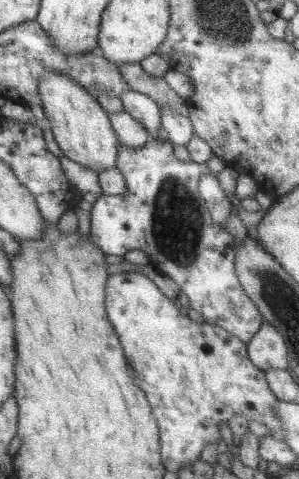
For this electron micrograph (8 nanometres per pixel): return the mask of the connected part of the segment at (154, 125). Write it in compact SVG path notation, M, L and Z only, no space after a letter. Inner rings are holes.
M138 89L128 91L122 99L125 102L126 112L136 117L136 120L146 127L150 139L160 139L159 129L163 126L163 123L159 105Z

